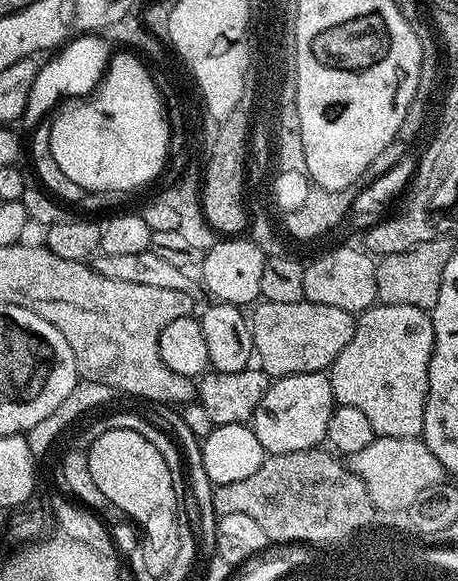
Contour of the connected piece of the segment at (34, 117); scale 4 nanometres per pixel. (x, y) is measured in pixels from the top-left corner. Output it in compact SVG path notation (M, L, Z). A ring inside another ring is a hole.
M83 34L68 41L55 54L58 54L55 58L38 69L34 85L31 86L30 97L27 100L27 109L21 119L22 126L27 127L27 130L36 128L40 120L46 119L54 111L53 106L63 96L83 98L90 94L104 76L112 53L112 43L99 34Z

